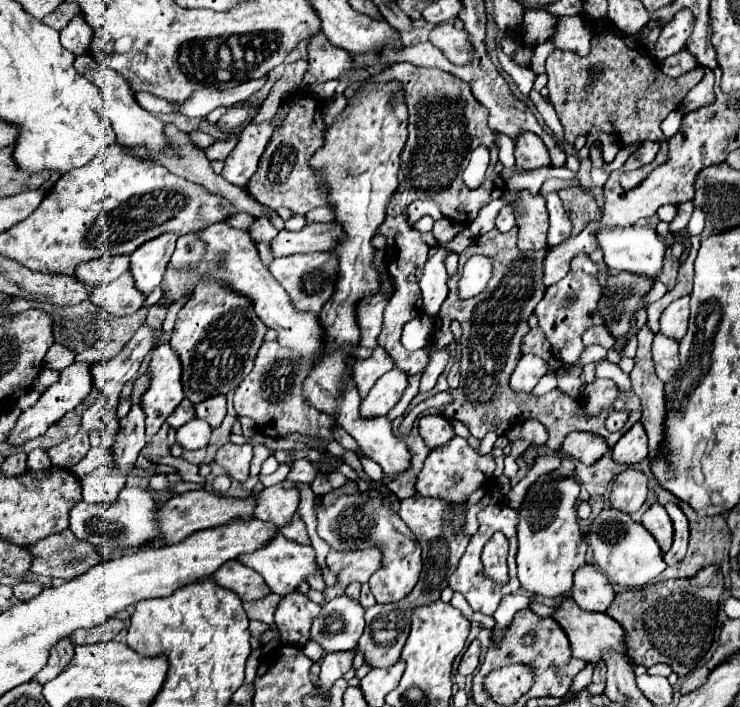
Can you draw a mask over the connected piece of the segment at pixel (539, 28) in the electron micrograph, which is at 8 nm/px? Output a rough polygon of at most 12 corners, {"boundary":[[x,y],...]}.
{"boundary":[[546,10],[524,14],[524,40],[532,46],[550,38],[554,16]]}

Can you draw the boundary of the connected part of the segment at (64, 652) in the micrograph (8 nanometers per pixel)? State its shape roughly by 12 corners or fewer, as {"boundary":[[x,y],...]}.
{"boundary":[[70,638],[60,640],[48,656],[46,668],[34,676],[44,684],[62,672],[74,656]]}

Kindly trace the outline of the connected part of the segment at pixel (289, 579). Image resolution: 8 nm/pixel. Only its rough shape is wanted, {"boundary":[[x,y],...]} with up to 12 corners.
{"boundary":[[280,532],[236,560],[270,592],[294,592],[318,572],[314,548]]}

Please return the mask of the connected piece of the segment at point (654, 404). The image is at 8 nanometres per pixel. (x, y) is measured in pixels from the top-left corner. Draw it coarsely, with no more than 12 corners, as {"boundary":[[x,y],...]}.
{"boundary":[[638,332],[630,372],[632,390],[642,400],[642,426],[650,454],[664,428],[664,382],[654,374],[652,338]]}

